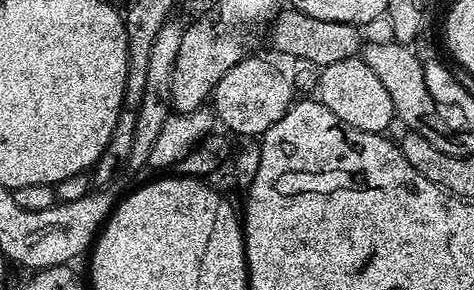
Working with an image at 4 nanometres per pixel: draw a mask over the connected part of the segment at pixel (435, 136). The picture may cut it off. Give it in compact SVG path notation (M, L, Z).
M365 42L362 47L362 58L366 65L370 65L370 70L378 77L378 81L386 85L386 93L390 93L390 101L394 101L396 118L407 125L411 134L426 137L426 141L430 141L434 149L447 155L453 154L457 150L457 136L451 134L439 121L438 113L435 112L436 103L431 99L429 90L426 89L423 65L415 50L402 43L387 42Z

